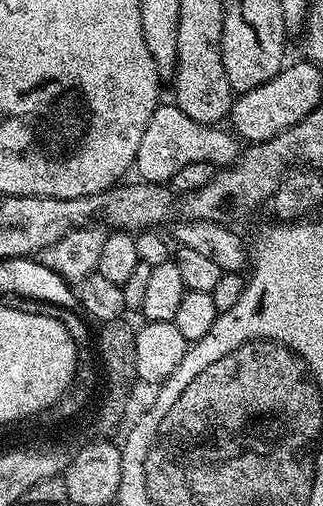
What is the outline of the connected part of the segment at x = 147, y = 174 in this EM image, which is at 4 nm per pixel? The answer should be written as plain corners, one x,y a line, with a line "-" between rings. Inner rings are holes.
175,104
168,105
158,105
147,124
147,132
143,132
143,140
139,144
139,152
135,163
135,174
140,181
156,182
158,184
166,181
165,146
169,146
169,158
173,161
172,165
174,167
206,162
214,168
228,168
237,161
239,142
228,129
225,131
221,130
225,128
218,128
217,126
204,126
195,120
191,120
191,116
187,116

